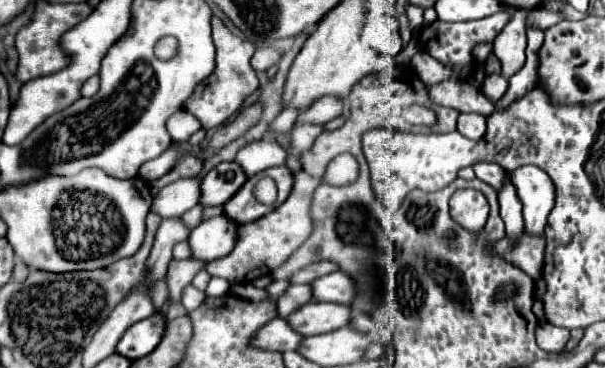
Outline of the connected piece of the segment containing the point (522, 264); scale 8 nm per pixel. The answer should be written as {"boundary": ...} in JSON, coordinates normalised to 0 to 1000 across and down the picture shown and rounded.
{"boundary":[[[863,636],[856,663],[850,674],[840,668],[840,652],[826,652],[820,663],[820,685],[833,696],[843,717],[863,728],[879,755],[889,755],[896,745],[896,701],[899,701],[899,647],[879,647],[873,636]]]}

